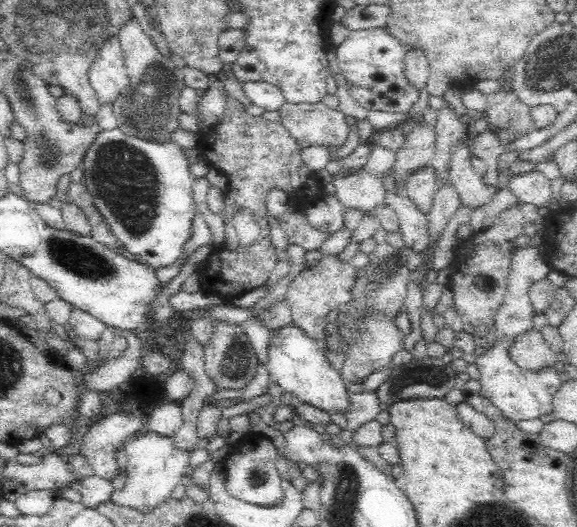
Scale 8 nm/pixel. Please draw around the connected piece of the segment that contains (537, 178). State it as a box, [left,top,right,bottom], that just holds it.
[507,170,552,207]

